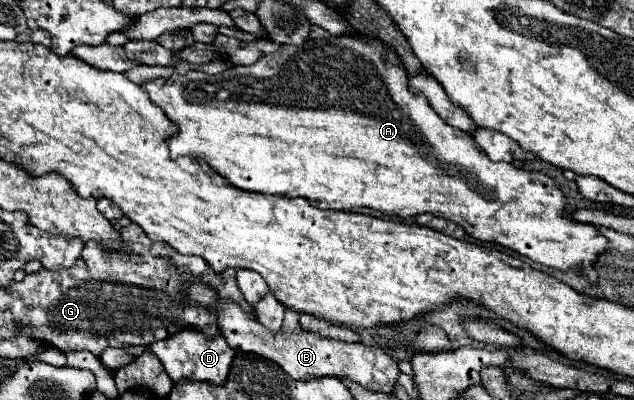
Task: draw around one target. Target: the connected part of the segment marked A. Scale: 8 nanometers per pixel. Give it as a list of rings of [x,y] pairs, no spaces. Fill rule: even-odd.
[[[332,36],[330,40],[308,40],[302,46],[280,46],[278,52],[262,56],[252,66],[230,66],[228,70],[220,74],[204,74],[200,70],[190,70],[186,74],[174,72],[168,78],[154,78],[142,84],[142,88],[148,92],[150,100],[162,108],[162,112],[168,116],[168,120],[178,128],[176,134],[172,134],[166,142],[172,156],[194,156],[204,160],[212,170],[216,170],[220,176],[224,176],[232,186],[246,190],[246,192],[260,192],[260,194],[274,194],[284,198],[306,198],[312,206],[320,210],[352,210],[356,206],[370,206],[374,210],[382,210],[386,214],[396,216],[418,216],[422,212],[438,214],[442,218],[454,220],[460,224],[470,236],[484,240],[484,242],[498,242],[510,250],[516,250],[518,254],[530,258],[532,262],[558,268],[558,270],[578,270],[584,274],[584,278],[590,284],[598,284],[598,268],[596,260],[602,252],[608,248],[608,238],[594,226],[594,224],[582,224],[576,222],[570,212],[566,210],[566,196],[556,186],[556,182],[542,174],[542,172],[528,172],[522,168],[514,168],[510,162],[492,162],[482,148],[472,140],[470,134],[446,124],[424,96],[414,96],[408,90],[408,74],[404,66],[400,64],[396,52],[388,48],[382,42],[376,42],[372,38],[350,38],[350,36]]]

